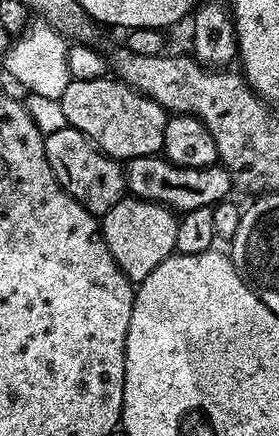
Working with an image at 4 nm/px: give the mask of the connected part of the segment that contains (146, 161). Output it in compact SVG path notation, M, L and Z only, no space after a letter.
M160 154L147 157L135 157L124 164L125 185L128 194L134 199L155 201L159 205L169 207L174 213L184 213L200 207L214 207L222 200L228 200L233 190L233 182L224 167L200 167L187 169L174 163Z

